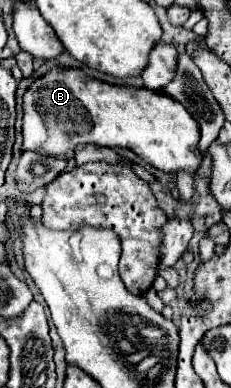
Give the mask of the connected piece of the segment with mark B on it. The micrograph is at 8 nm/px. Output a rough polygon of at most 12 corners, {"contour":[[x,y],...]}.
{"contour":[[156,43],[144,87],[52,67],[24,93],[24,149],[132,149],[196,173],[198,123],[164,89]]}

